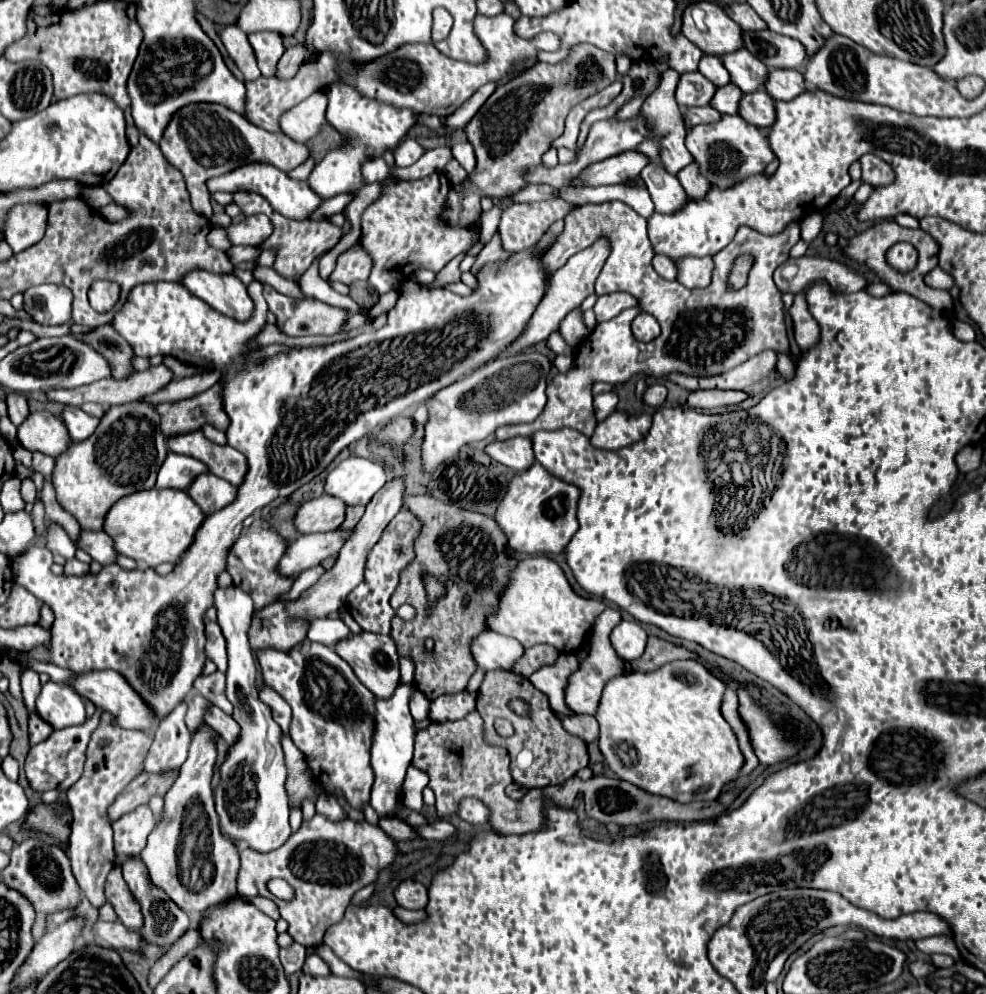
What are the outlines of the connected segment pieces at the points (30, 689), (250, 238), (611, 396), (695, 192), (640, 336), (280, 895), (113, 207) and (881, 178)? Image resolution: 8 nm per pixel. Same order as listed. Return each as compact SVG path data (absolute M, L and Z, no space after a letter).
M24 670L22 676L20 676L20 686L22 686L22 696L24 696L26 710L28 710L28 714L32 714L36 696L38 696L38 692L42 688L40 680L38 680L38 674L34 670Z
M254 214L250 220L240 220L228 226L228 236L232 244L260 246L266 238L270 238L272 232L274 232L274 226L262 214Z
M606 392L606 394L596 394L594 396L594 412L596 412L596 420L602 422L608 414L614 412L618 404L618 396L614 392Z
M694 162L688 164L686 168L682 168L682 172L678 172L678 180L680 180L682 188L686 190L686 194L694 200L702 198L710 188L710 182L706 180L706 176L702 176L698 172L698 164L694 164Z
M646 312L642 316L637 316L633 320L631 327L634 337L644 343L652 342L660 334L658 320L654 316L646 314Z
M272 879L268 883L268 890L272 892L272 896L276 896L278 900L292 900L294 898L294 888L290 888L290 884L283 879Z
M112 202L112 204L104 206L104 208L100 208L100 214L102 214L108 222L120 222L120 220L128 218L128 210L126 210L124 206L116 204L116 202Z
M874 154L862 156L860 158L860 166L862 166L862 182L868 182L872 186L888 184L890 178L894 178L892 168L882 164L882 160L878 156L874 156Z

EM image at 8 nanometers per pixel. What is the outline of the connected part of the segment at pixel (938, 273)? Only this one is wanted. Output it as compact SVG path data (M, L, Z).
M934 268L934 272L930 272L930 274L926 276L926 282L928 282L928 284L932 284L934 288L938 286L938 288L942 288L942 290L950 290L950 288L954 286L952 276L950 276L950 274L946 274L942 268Z

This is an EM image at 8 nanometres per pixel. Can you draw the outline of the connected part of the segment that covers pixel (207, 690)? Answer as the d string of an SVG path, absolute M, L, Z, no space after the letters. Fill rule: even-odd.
M214 672L210 676L200 676L196 682L194 682L194 688L210 698L220 710L224 710L226 714L232 714L232 704L228 702L228 698L224 696L224 682L226 682L226 676L222 672Z

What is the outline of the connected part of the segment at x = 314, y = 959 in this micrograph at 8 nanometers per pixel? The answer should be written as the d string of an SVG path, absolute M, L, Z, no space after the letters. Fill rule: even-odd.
M310 954L308 958L306 958L306 962L304 962L304 966L302 966L302 972L304 974L318 974L318 976L328 976L330 974L330 968L328 968L328 964L322 960L322 958L318 958L316 954Z

